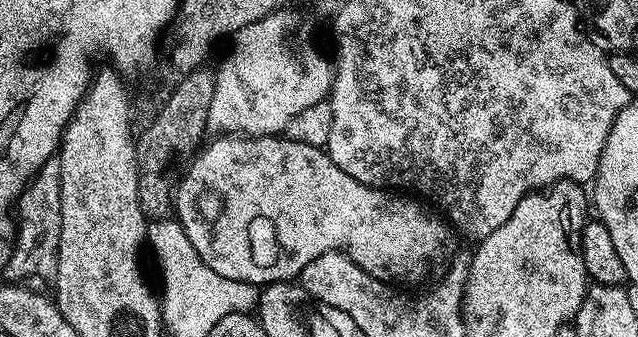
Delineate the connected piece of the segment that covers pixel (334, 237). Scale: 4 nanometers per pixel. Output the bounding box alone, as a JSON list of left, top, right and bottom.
[173,136,457,288]

